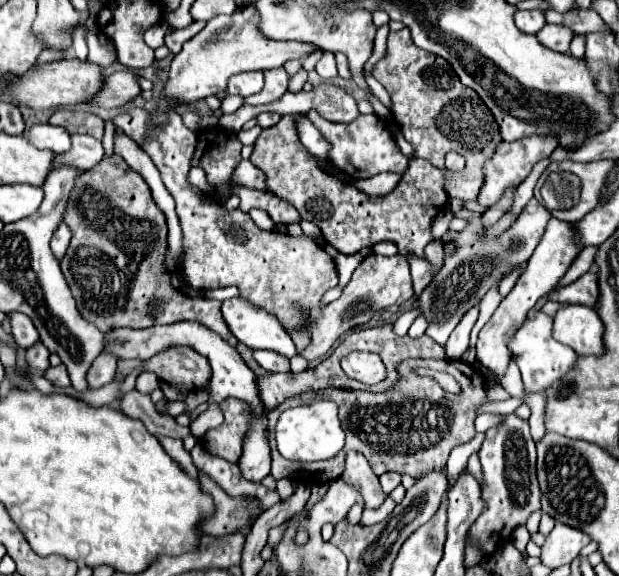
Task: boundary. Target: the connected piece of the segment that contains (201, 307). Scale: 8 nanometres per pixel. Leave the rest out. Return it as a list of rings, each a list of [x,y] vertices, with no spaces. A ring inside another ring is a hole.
[[[104,157],[100,165],[76,179],[66,209],[66,225],[72,231],[72,243],[60,267],[74,293],[78,311],[100,331],[198,321],[216,331],[228,345],[238,345],[228,325],[224,325],[220,301],[190,297],[172,287],[164,265],[168,253],[166,217],[156,207],[146,181],[122,157]]]

